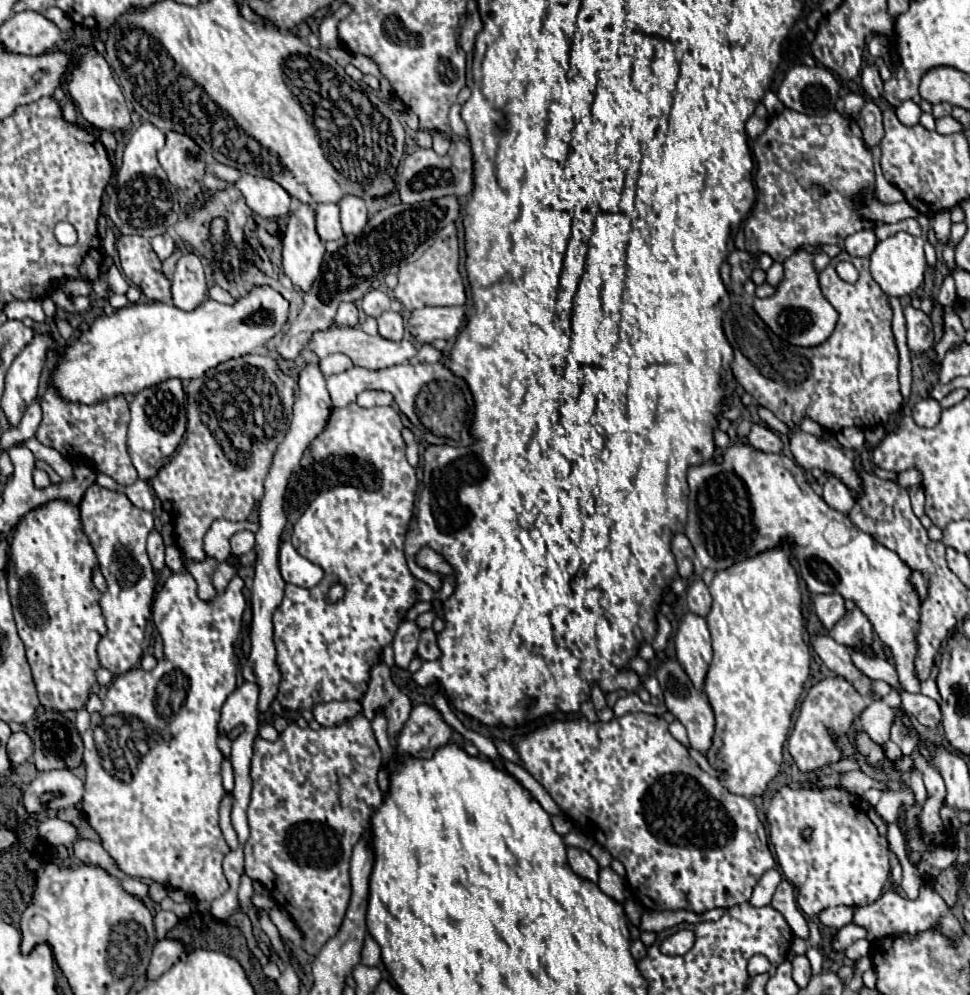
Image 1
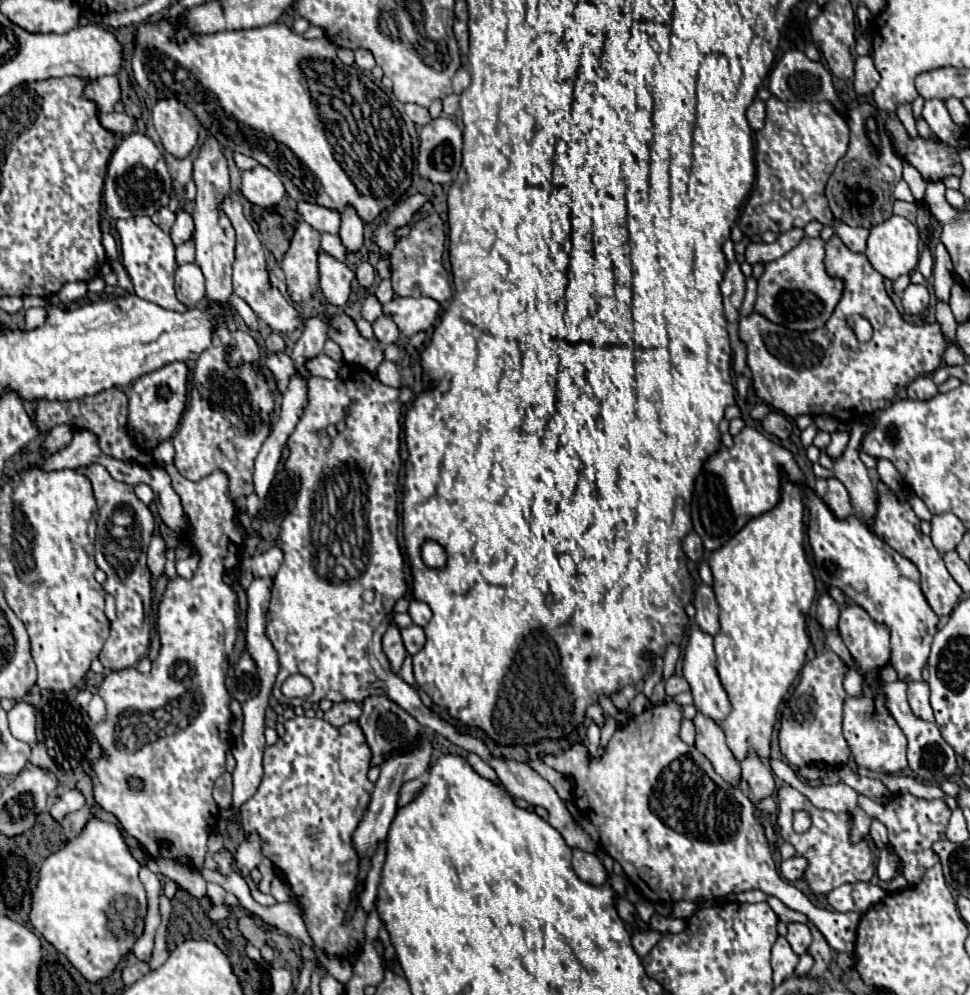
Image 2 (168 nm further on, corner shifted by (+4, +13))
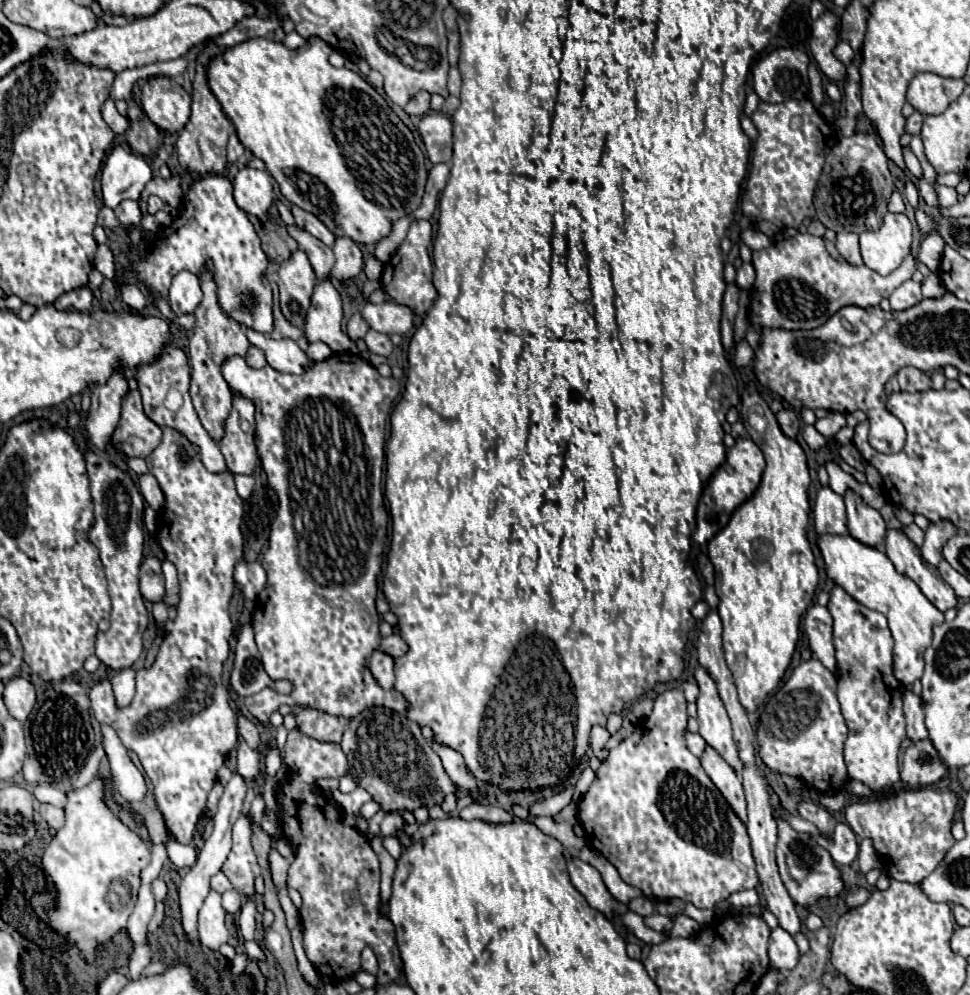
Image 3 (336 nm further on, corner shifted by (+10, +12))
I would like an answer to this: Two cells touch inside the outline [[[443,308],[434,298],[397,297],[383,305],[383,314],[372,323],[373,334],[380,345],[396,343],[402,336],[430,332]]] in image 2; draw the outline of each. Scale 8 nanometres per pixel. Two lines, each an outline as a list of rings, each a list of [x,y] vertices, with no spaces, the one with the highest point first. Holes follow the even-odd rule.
[[[397,297],[383,305],[383,314],[390,315],[404,338],[421,331],[430,332],[443,308],[434,298]]]
[[[381,314],[378,319],[372,323],[373,334],[380,345],[389,345],[396,343],[402,334],[398,325],[394,323],[394,319],[390,315]]]

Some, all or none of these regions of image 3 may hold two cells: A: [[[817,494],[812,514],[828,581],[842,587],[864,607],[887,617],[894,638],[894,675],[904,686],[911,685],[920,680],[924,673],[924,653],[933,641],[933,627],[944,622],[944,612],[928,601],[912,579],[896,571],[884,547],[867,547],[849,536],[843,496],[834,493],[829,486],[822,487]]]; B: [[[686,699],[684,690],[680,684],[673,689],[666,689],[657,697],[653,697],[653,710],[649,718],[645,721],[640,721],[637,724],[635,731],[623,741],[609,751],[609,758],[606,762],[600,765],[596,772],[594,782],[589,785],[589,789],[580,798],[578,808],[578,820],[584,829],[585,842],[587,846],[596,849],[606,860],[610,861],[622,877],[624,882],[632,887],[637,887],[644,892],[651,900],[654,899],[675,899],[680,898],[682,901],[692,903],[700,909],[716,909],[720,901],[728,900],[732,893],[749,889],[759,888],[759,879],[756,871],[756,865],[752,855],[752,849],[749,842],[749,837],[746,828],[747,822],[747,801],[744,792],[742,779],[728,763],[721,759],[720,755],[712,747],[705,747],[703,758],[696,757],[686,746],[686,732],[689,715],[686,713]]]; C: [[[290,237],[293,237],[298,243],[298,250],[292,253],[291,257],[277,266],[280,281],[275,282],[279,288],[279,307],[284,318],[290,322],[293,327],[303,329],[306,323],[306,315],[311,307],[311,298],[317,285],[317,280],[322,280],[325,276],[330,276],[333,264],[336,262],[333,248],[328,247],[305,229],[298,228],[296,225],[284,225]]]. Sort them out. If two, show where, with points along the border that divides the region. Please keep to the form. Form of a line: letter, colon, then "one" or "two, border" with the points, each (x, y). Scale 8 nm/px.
A: two, border (818, 536), (824, 533), (848, 536)
B: two, border (701, 758), (700, 763), (703, 770), (744, 826)
C: two, border (298, 248), (307, 256), (317, 279)

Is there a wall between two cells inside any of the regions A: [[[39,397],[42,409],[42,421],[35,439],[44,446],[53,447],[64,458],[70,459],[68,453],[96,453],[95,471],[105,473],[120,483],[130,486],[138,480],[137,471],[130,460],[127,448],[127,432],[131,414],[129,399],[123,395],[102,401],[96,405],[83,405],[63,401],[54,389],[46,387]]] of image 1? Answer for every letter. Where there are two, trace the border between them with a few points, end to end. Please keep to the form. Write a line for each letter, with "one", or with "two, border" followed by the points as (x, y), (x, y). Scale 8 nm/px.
A: one

